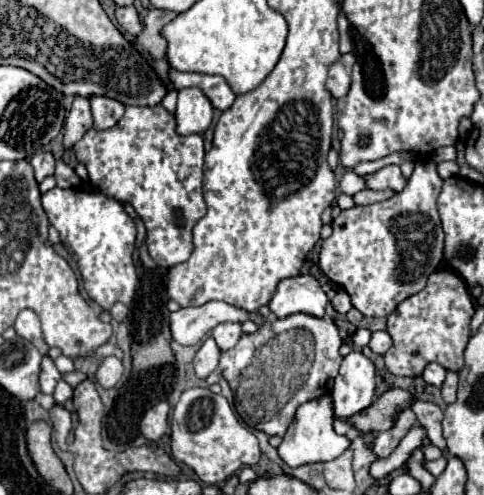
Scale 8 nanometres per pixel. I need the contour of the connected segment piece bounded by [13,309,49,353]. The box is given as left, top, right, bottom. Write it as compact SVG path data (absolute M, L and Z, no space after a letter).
M23 309L19 315L17 315L17 321L15 321L15 331L17 335L21 335L23 339L31 341L41 353L47 353L47 343L43 341L43 335L41 335L41 325L39 325L39 317L31 311L31 309Z

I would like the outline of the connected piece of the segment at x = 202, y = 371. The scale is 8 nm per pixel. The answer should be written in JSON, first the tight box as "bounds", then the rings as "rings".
{"bounds":[193,337,221,379],"rings":[[[209,337],[209,339],[201,345],[201,349],[197,351],[197,355],[195,355],[195,359],[193,359],[195,375],[197,375],[199,379],[207,379],[209,373],[215,371],[217,363],[219,363],[219,355],[221,355],[221,351],[219,351],[219,347],[215,345],[215,339]]]}

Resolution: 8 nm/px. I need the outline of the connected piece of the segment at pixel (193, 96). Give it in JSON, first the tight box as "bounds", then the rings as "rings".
{"bounds":[175,87,213,135],"rings":[[[189,87],[179,91],[177,109],[175,109],[175,123],[179,135],[191,133],[205,133],[213,119],[213,105],[199,93],[199,89]]]}

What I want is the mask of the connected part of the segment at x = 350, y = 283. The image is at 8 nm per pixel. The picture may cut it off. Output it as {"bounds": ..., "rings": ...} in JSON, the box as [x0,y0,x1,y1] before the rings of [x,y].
{"bounds":[319,161,443,317],"rings":[[[433,161],[415,163],[415,171],[401,193],[395,193],[381,203],[365,207],[355,205],[353,209],[341,211],[333,221],[333,235],[323,241],[319,267],[333,283],[339,283],[349,293],[353,307],[365,317],[387,317],[401,301],[419,293],[427,283],[427,277],[439,269],[443,261],[443,229],[437,213],[441,183]]]}

